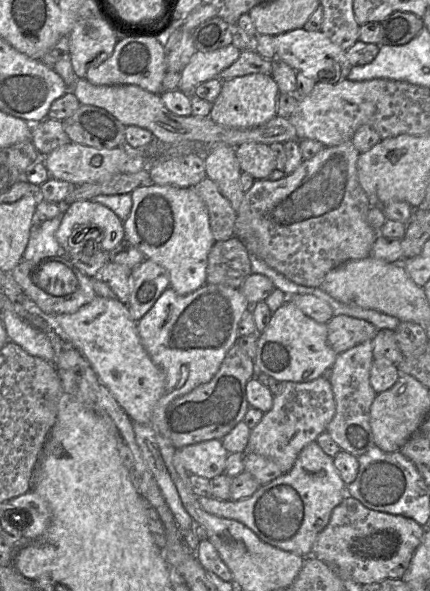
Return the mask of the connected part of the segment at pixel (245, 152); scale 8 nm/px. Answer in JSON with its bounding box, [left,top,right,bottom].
[235,142,276,180]

